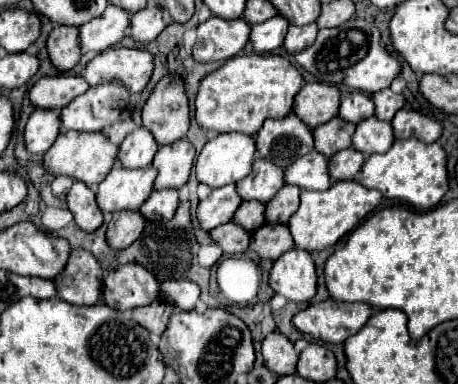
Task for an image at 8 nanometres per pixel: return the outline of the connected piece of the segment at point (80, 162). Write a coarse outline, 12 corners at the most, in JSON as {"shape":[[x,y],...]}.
{"shape":[[62,132],[44,166],[92,190],[118,158],[106,134]]}

